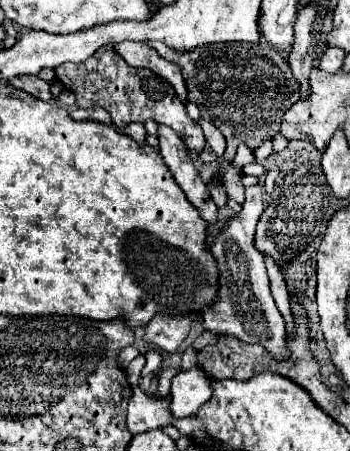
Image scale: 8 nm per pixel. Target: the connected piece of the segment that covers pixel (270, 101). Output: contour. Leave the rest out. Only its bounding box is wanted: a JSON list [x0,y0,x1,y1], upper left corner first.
[146,38,300,178]

